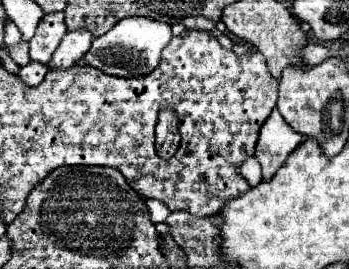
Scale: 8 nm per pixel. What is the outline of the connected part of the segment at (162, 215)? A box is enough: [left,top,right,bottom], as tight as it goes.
[144,198,170,222]

